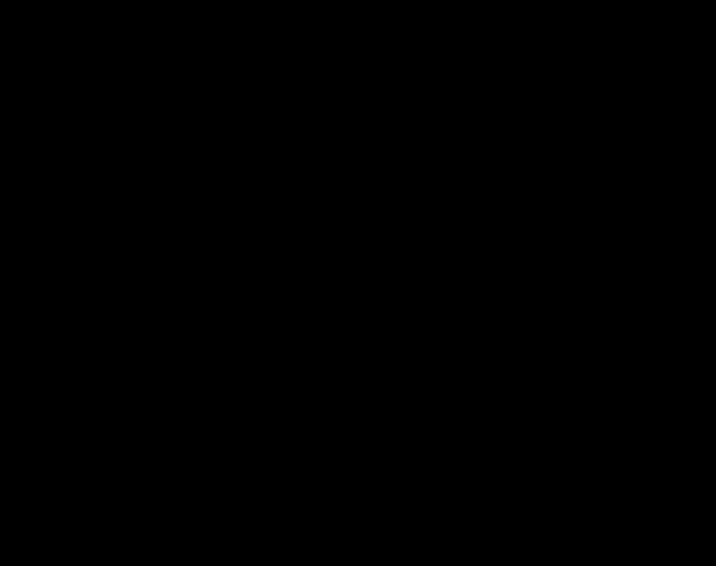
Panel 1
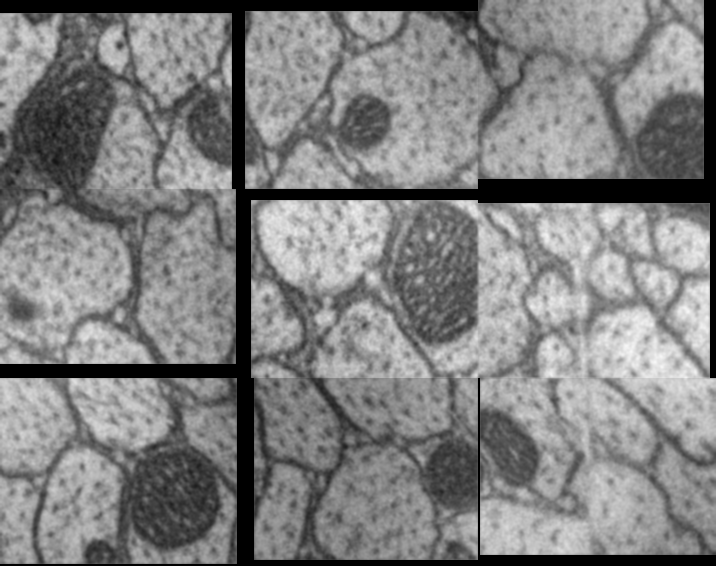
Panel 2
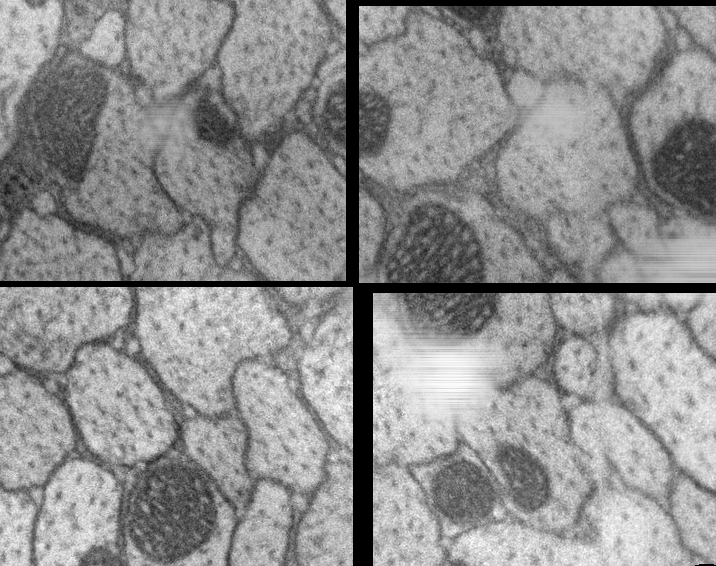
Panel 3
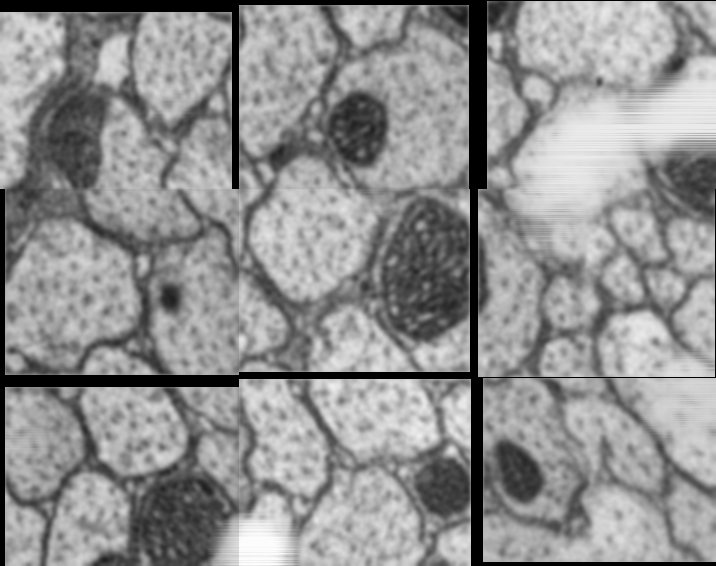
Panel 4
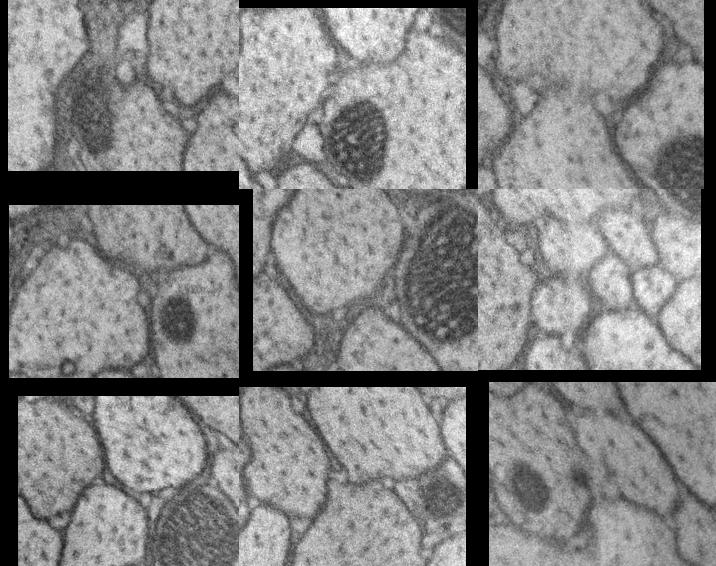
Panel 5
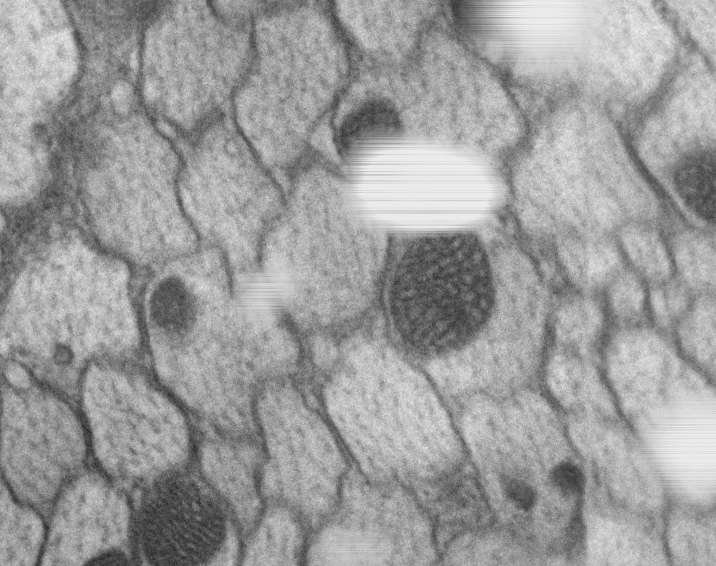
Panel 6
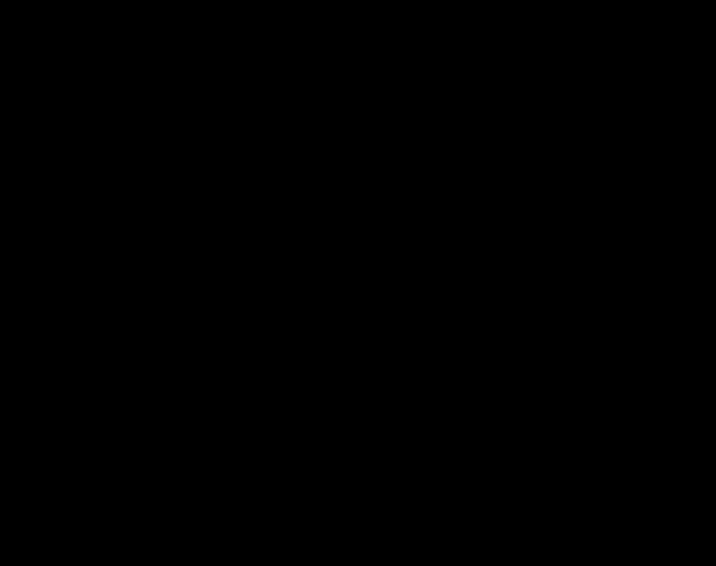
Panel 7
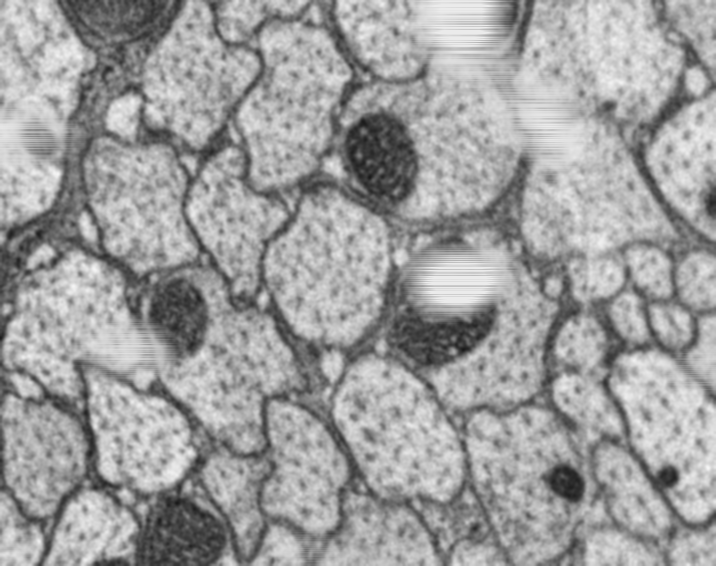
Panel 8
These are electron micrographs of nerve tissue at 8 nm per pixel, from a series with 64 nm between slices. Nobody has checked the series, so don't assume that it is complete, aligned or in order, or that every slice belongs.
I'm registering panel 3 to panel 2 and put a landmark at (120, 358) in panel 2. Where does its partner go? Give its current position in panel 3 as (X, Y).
(117, 376)

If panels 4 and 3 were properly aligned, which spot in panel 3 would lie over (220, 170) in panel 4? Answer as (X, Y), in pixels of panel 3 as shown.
(215, 156)

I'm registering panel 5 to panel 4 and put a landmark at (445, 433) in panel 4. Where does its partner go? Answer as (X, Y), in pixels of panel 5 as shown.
(440, 441)

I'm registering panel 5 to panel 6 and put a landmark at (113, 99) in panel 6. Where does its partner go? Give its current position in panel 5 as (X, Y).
(121, 80)

